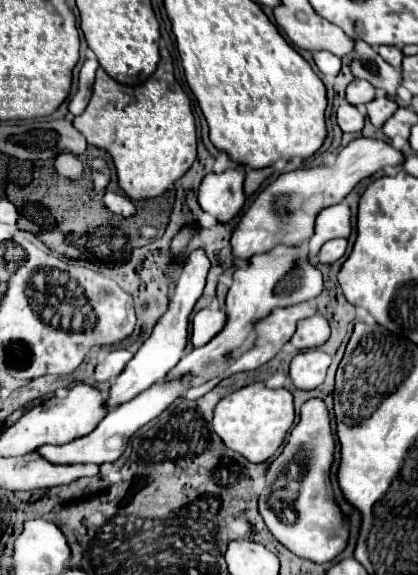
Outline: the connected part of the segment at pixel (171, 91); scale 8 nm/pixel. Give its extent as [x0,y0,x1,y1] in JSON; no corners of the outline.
[72,49,196,199]

